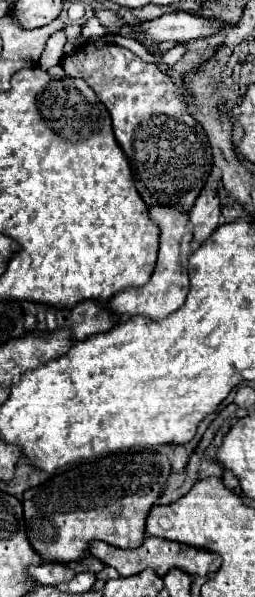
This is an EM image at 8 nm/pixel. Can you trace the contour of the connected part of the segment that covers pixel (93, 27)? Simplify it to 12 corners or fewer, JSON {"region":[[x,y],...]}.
{"region":[[96,17],[82,27],[84,39],[98,39],[108,33]]}

